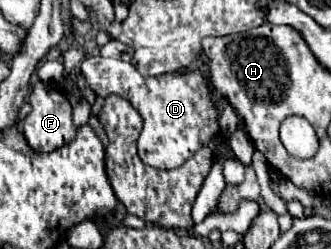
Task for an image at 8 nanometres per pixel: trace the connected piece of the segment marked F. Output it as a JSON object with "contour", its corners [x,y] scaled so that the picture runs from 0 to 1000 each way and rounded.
{"contour":[[[106,329],[88,386],[88,418],[94,418],[94,450],[69,482],[69,538],[106,610],[160,610],[166,594],[184,594],[190,578],[227,554],[233,522],[215,490],[215,418],[184,369],[148,361],[124,329]]]}

